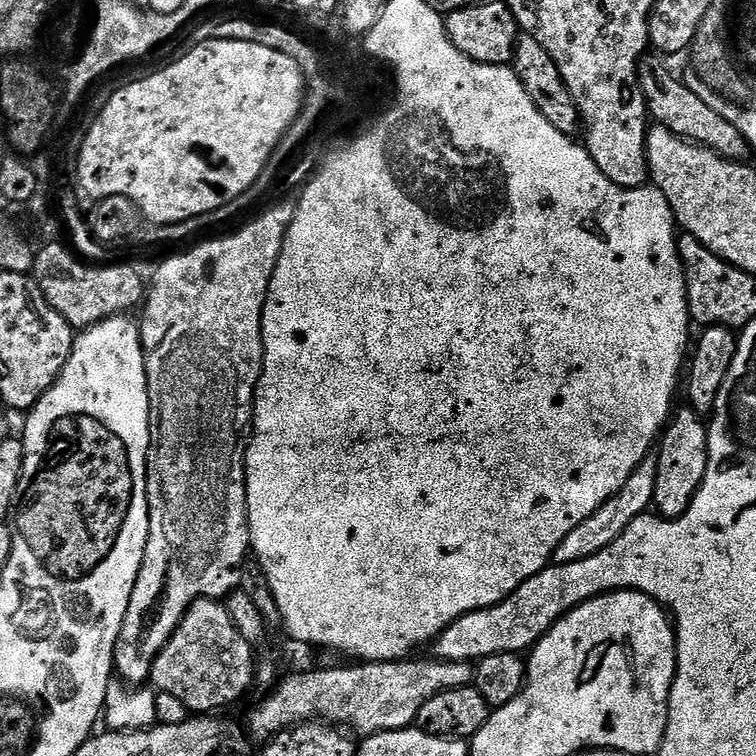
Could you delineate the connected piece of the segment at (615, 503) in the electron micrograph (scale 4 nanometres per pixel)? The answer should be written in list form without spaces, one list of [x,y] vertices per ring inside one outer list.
[[[649,454],[634,470],[626,486],[622,486],[622,490],[614,494],[614,498],[606,501],[593,516],[586,518],[586,522],[574,526],[574,530],[570,530],[566,538],[562,538],[554,557],[555,563],[582,562],[582,558],[606,550],[606,546],[610,546],[610,542],[614,542],[614,538],[618,538],[618,534],[622,534],[622,530],[626,530],[626,526],[630,526],[634,518],[645,515],[653,507],[655,477],[656,458],[655,455]]]

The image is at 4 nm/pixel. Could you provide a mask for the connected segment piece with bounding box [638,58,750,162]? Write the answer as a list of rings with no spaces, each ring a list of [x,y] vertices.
[[[645,58],[640,62],[638,78],[644,101],[648,107],[648,115],[659,127],[670,130],[682,140],[690,140],[693,144],[700,144],[724,160],[747,161],[750,154],[749,144],[742,136],[738,127],[716,114],[694,91],[687,88],[679,75],[671,76],[659,59]]]

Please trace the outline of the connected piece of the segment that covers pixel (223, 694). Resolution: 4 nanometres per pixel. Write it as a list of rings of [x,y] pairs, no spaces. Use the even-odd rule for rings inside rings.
[[[195,600],[186,610],[183,620],[180,621],[179,626],[174,630],[174,634],[166,642],[166,646],[158,654],[158,658],[152,667],[152,675],[150,677],[150,684],[156,692],[165,692],[174,698],[178,698],[178,702],[182,702],[182,706],[186,706],[189,713],[192,714],[212,714],[215,713],[215,708],[224,708],[227,704],[232,704],[235,700],[240,699],[248,690],[248,687],[253,687],[256,678],[256,665],[258,663],[257,657],[252,657],[254,652],[253,645],[246,642],[246,638],[242,638],[242,634],[238,634],[238,630],[234,626],[234,622],[230,622],[230,614],[227,607],[219,600]]]

